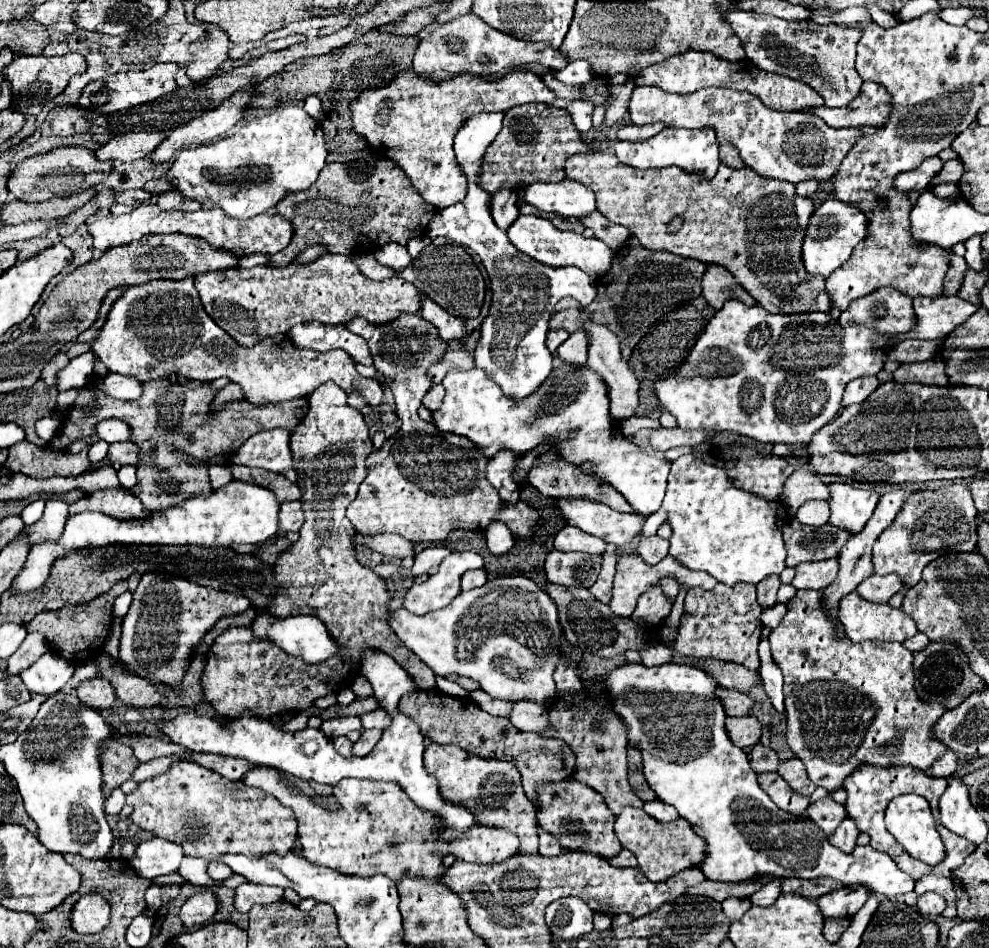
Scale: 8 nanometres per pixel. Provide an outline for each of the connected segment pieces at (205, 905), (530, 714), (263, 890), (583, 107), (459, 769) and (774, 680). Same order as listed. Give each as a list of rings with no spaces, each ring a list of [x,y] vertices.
[[[198,892],[186,900],[184,908],[180,908],[180,918],[186,928],[202,926],[210,922],[216,910],[218,910],[216,896],[212,892]]]
[[[516,702],[510,722],[524,732],[540,732],[546,726],[546,708],[532,702]]]
[[[242,884],[236,888],[236,908],[240,912],[248,912],[254,904],[270,904],[270,886],[260,886],[260,884]]]
[[[576,100],[576,102],[568,104],[568,108],[566,108],[566,112],[572,116],[572,122],[576,124],[576,128],[580,132],[590,130],[590,126],[592,126],[592,110],[594,110],[594,106],[590,102],[582,102],[582,100]]]
[[[430,744],[424,752],[424,764],[432,774],[436,774],[440,782],[440,794],[446,800],[464,804],[472,810],[478,822],[500,826],[516,832],[520,838],[520,852],[536,852],[538,850],[538,826],[536,826],[536,806],[526,798],[522,790],[520,772],[512,762],[496,760],[496,758],[480,758],[474,756],[460,746],[448,744]]]
[[[768,639],[760,640],[760,662],[762,662],[762,666],[760,666],[758,672],[760,672],[763,688],[766,694],[768,694],[774,708],[779,713],[783,713],[785,710],[785,697],[783,694],[784,679],[780,668],[772,660]]]

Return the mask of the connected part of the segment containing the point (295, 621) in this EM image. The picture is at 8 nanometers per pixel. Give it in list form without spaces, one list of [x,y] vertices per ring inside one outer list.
[[[262,614],[262,616],[258,616],[254,620],[254,634],[258,638],[266,636],[270,642],[280,646],[290,656],[302,658],[304,662],[312,662],[312,664],[324,662],[324,660],[328,660],[330,656],[334,656],[338,652],[338,646],[332,642],[330,634],[328,632],[320,632],[320,620],[314,618],[314,616],[294,616],[292,620],[290,618],[274,620],[274,618]]]

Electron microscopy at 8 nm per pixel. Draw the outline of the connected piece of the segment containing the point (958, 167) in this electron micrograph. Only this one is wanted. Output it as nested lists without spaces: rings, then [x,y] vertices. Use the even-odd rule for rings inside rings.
[[[950,160],[944,164],[944,170],[932,180],[932,184],[940,184],[940,182],[958,182],[964,174],[964,162],[960,160]]]

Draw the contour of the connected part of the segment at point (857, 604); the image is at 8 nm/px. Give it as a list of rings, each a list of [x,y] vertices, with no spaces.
[[[850,592],[840,600],[840,622],[846,628],[846,634],[852,642],[864,642],[864,640],[892,640],[892,642],[904,642],[906,638],[912,638],[918,628],[916,622],[904,614],[900,608],[892,608],[888,604],[872,604],[864,600],[858,592]]]

